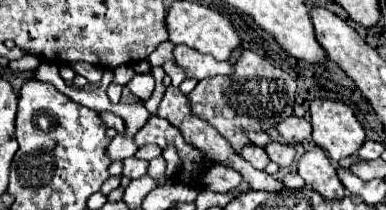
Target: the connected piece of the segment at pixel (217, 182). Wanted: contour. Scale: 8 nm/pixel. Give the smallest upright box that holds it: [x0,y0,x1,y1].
[204,166,242,192]

